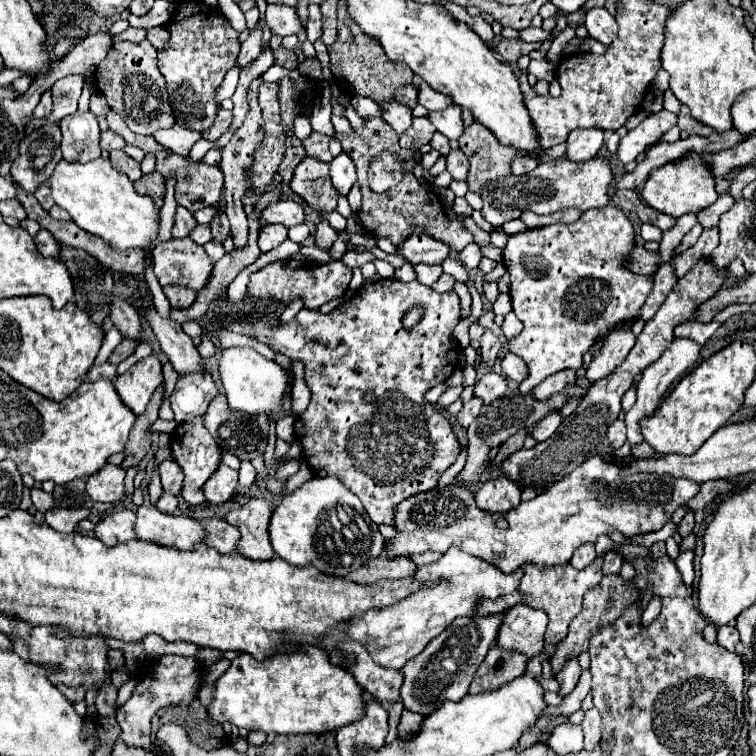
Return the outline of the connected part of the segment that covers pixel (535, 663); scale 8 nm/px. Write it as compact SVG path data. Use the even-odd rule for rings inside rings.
M544 650L541 653L541 656L535 656L533 660L529 660L529 662L527 662L527 670L525 670L525 672L527 672L527 674L531 674L531 676L539 676L539 674L541 674L541 663L547 659L548 654Z

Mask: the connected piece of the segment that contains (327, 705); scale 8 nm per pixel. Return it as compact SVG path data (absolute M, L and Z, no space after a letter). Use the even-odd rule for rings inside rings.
M305 644L299 650L277 652L269 660L253 660L239 654L227 672L215 680L213 702L207 706L209 718L231 722L249 732L263 730L275 734L321 734L347 726L363 716L363 690L355 678L329 662L327 652Z

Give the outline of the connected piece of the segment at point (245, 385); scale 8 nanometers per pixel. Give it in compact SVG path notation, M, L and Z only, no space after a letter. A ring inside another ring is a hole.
M231 346L221 352L219 380L223 384L223 392L227 396L227 404L231 410L241 410L247 414L273 410L277 414L277 436L287 442L296 438L294 433L295 418L288 417L281 411L281 400L283 400L283 394L289 386L289 376L277 362L263 358L259 352L255 352L249 346Z

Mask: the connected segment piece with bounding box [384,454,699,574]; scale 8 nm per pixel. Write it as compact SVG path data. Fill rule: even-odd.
M595 454L533 500L521 502L517 508L505 512L509 524L505 530L495 526L499 516L477 508L473 490L465 484L453 482L443 488L409 496L409 500L397 504L397 516L393 518L397 536L391 538L391 544L384 547L384 552L390 559L409 558L423 552L447 552L451 546L457 546L505 574L515 572L523 564L549 568L551 564L567 564L579 546L595 542L601 534L619 530L625 536L635 536L659 530L671 520L677 506L683 506L697 492L697 482L667 474L635 474L609 464ZM635 486L643 490L643 498L635 498Z

